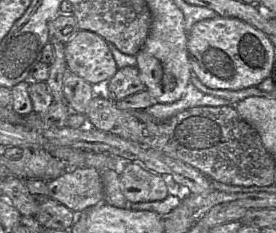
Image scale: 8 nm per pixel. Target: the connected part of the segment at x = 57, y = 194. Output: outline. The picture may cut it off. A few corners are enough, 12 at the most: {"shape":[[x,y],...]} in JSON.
{"shape":[[66,170],[47,185],[76,214],[104,202],[101,172]]}

